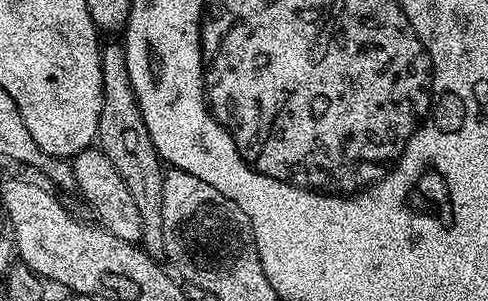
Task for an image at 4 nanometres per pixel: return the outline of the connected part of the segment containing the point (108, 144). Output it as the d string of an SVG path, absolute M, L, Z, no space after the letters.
M105 42L100 49L102 57L102 113L98 119L96 139L98 150L118 169L118 177L126 181L126 190L138 208L141 237L139 246L152 260L163 256L164 238L162 237L162 181L165 168L160 154L150 141L146 121L140 112L140 102L136 100L134 89L130 85L130 73L126 69L126 57L119 42Z

